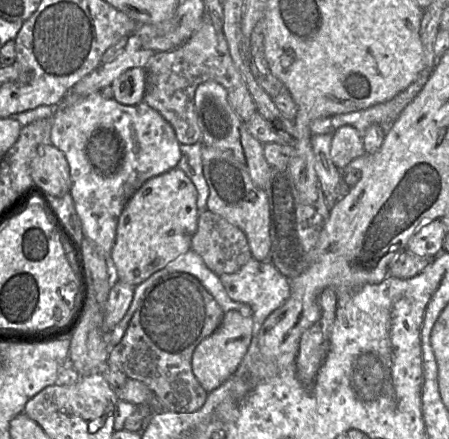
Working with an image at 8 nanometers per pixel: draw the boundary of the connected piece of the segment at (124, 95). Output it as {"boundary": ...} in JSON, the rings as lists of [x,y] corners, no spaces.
{"boundary":[[[131,68],[116,78],[111,88],[114,100],[122,105],[137,105],[145,94],[145,71],[143,68]]]}

